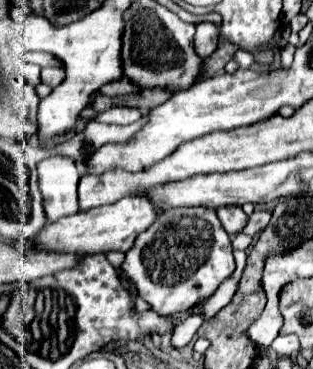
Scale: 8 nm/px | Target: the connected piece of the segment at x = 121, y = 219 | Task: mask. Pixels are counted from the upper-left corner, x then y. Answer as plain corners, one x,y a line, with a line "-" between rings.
125,196
113,204
89,208
85,212
71,214
69,218
61,218
61,222
49,222
45,230
37,236
39,246
61,246
61,250
77,250
77,254
97,254
97,252
127,252
135,238
145,232
157,218
157,214
165,212
165,204
153,202
147,196

